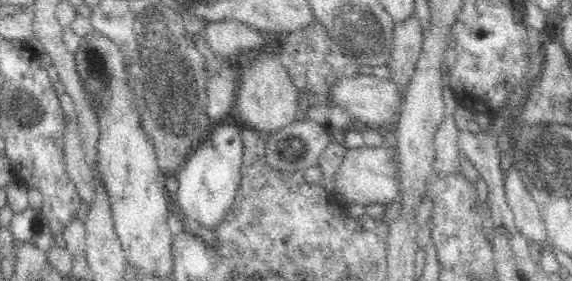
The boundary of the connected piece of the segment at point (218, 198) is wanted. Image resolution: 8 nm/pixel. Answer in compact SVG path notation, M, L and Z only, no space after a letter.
M227 122L213 124L209 137L192 151L177 171L178 192L174 198L183 215L194 224L194 230L216 228L229 211L241 182L243 154L242 130Z

